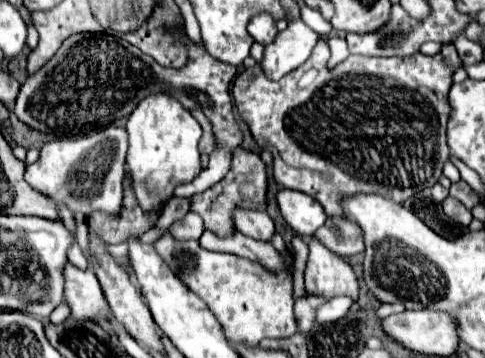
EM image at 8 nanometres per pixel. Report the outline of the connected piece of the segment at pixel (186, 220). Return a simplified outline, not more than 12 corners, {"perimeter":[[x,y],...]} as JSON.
{"perimeter":[[188,211],[168,229],[176,239],[198,239],[202,217]]}

